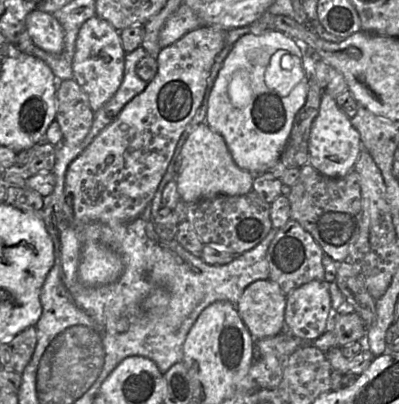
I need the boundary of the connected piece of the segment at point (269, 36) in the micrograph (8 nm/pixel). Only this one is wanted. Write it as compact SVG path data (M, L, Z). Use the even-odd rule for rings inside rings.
M277 31L242 36L233 46L220 69L208 100L206 124L220 134L236 165L252 174L274 166L284 151L294 120L308 93L308 74L303 53L295 40Z

